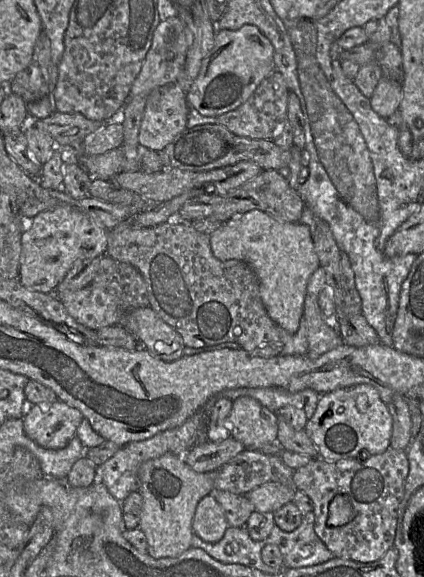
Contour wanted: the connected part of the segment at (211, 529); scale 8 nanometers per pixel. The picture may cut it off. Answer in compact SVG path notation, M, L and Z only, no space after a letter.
M213 495L200 500L193 518L192 528L195 535L208 543L220 541L229 527L222 506Z

